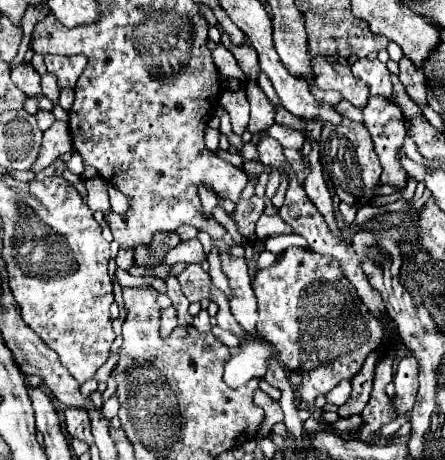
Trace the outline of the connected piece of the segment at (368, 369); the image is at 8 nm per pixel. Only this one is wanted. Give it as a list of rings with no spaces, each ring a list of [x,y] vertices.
[[[380,345],[376,351],[372,351],[372,355],[368,355],[368,359],[364,361],[364,367],[360,369],[360,375],[356,375],[356,379],[352,379],[352,397],[348,399],[348,403],[344,403],[338,409],[340,417],[350,417],[360,413],[368,399],[370,399],[370,391],[372,391],[372,375],[374,375],[374,367],[378,363],[378,359],[382,357],[384,345]]]

